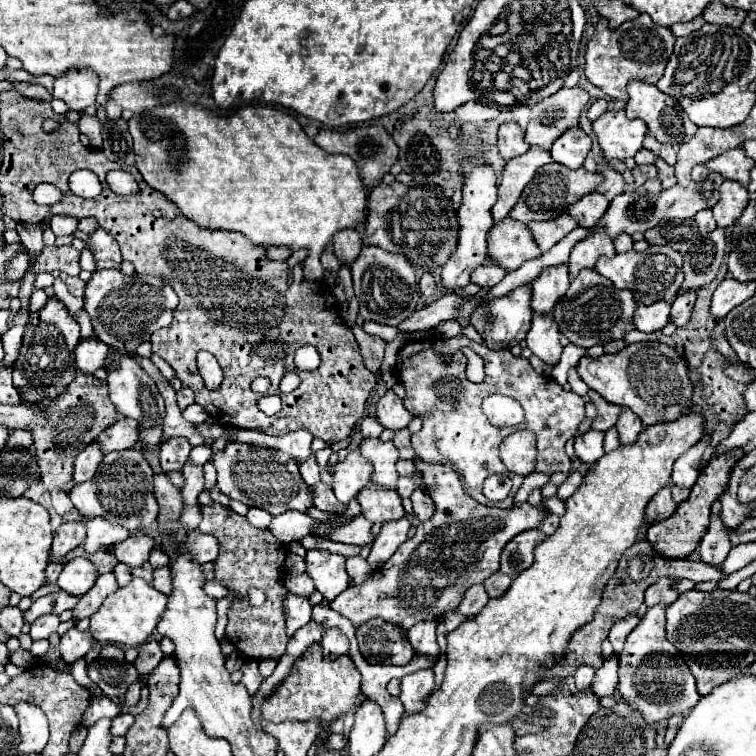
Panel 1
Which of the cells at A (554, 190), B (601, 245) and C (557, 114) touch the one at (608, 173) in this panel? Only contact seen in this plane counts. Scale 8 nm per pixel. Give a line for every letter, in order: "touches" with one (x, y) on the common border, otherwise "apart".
A: touches (602, 180)
B: apart
C: apart

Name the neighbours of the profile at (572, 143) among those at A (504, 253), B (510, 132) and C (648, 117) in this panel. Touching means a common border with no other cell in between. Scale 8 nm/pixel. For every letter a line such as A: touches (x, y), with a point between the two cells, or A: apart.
A: apart
B: apart
C: apart

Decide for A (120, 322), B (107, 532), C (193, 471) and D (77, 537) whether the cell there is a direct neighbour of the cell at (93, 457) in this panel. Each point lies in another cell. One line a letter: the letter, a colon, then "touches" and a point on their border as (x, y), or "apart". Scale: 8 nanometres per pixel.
A: apart
B: apart
C: apart
D: apart

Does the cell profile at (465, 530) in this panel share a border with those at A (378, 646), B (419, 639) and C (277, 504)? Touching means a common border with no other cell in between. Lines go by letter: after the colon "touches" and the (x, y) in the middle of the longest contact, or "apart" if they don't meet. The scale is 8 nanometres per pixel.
A: touches (382, 619)
B: touches (419, 622)
C: apart

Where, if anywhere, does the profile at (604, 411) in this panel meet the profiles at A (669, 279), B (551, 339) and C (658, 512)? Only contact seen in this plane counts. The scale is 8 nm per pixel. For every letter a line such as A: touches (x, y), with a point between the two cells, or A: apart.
A: apart
B: apart
C: apart

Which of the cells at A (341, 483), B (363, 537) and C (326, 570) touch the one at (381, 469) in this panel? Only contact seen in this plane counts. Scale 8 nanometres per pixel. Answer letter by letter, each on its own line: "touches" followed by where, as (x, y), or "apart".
A: touches (368, 461)
B: apart
C: apart

